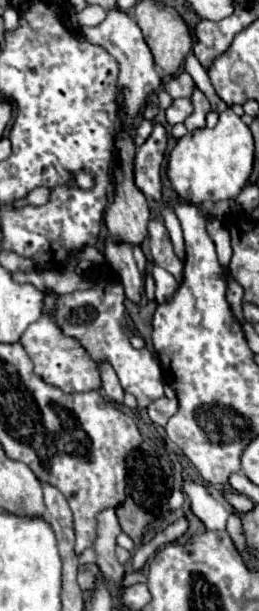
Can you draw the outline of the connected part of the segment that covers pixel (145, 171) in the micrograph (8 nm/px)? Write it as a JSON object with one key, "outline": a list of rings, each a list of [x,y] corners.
{"outline":[[[154,124],[150,138],[136,150],[134,160],[134,180],[136,186],[154,200],[162,202],[160,194],[160,164],[166,150],[166,130],[160,124]]]}

